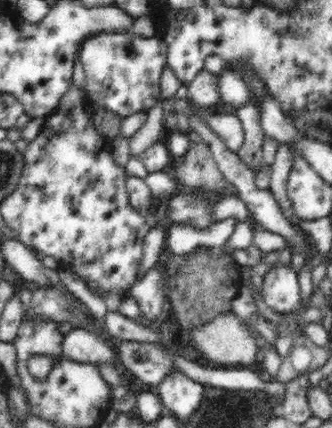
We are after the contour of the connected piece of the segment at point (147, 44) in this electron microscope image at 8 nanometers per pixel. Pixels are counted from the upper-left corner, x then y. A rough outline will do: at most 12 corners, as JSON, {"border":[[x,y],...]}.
{"border":[[100,32],[79,60],[92,105],[152,108],[167,65],[160,36]]}

